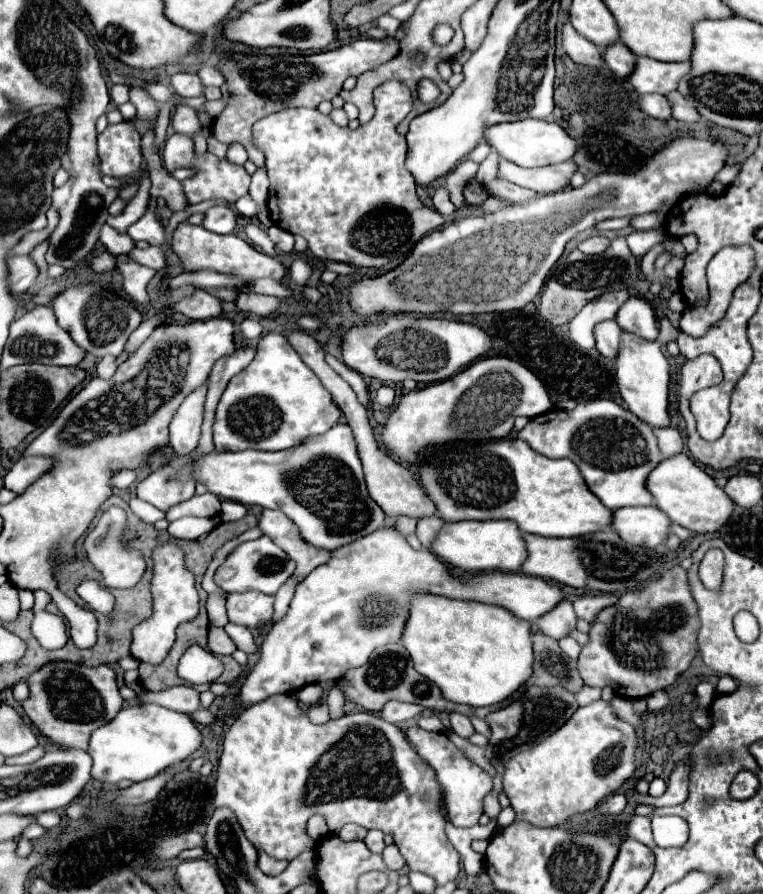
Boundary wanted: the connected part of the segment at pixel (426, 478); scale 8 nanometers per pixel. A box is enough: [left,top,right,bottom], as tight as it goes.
[417,438,611,538]

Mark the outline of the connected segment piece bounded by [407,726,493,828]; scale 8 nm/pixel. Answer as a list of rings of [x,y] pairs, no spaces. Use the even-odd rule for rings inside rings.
[[[411,726],[407,730],[407,738],[417,750],[417,754],[425,758],[433,766],[433,770],[437,770],[437,778],[447,794],[445,796],[447,820],[453,826],[461,826],[461,828],[475,826],[479,822],[479,816],[483,814],[483,798],[493,790],[493,780],[489,778],[489,774],[481,770],[477,764],[469,762],[443,732],[427,732],[421,730],[419,726]]]

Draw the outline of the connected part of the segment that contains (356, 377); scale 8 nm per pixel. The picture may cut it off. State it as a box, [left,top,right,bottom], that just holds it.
[325,353,369,406]

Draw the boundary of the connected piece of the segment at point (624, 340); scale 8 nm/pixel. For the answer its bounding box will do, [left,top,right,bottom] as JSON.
[615,332,669,428]

